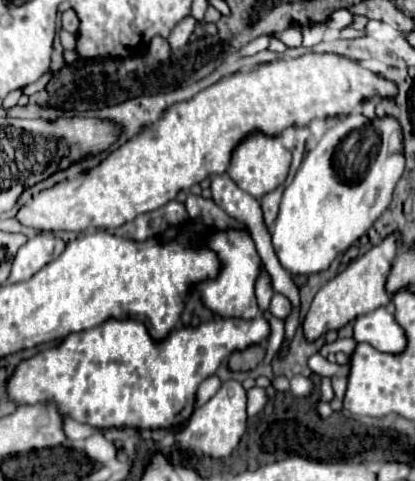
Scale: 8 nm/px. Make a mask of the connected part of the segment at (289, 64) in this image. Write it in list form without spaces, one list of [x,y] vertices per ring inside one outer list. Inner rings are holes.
[[[308,52],[292,60],[274,60],[270,64],[260,64],[250,70],[240,70],[228,78],[222,78],[214,86],[198,92],[192,100],[170,106],[160,118],[160,122],[144,128],[142,134],[112,152],[100,166],[92,168],[88,176],[80,176],[74,182],[60,182],[58,186],[36,194],[30,204],[20,208],[16,218],[20,220],[20,224],[40,232],[82,232],[90,226],[114,230],[134,220],[138,214],[158,210],[166,202],[174,200],[180,190],[188,190],[190,186],[202,182],[208,174],[224,174],[232,162],[234,148],[256,132],[262,132],[264,136],[280,136],[286,128],[308,126],[314,118],[346,116],[354,112],[366,98],[394,98],[396,94],[398,86],[392,80],[386,80],[362,68],[356,60],[330,52]]]

